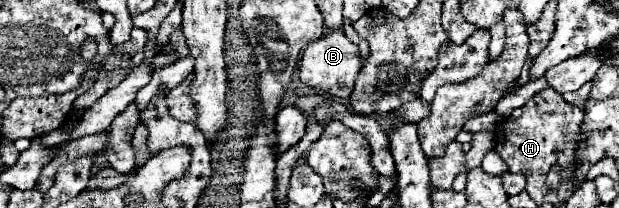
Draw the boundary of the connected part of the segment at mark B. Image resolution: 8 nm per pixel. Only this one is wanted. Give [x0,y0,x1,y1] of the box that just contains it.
[298,30,364,98]

